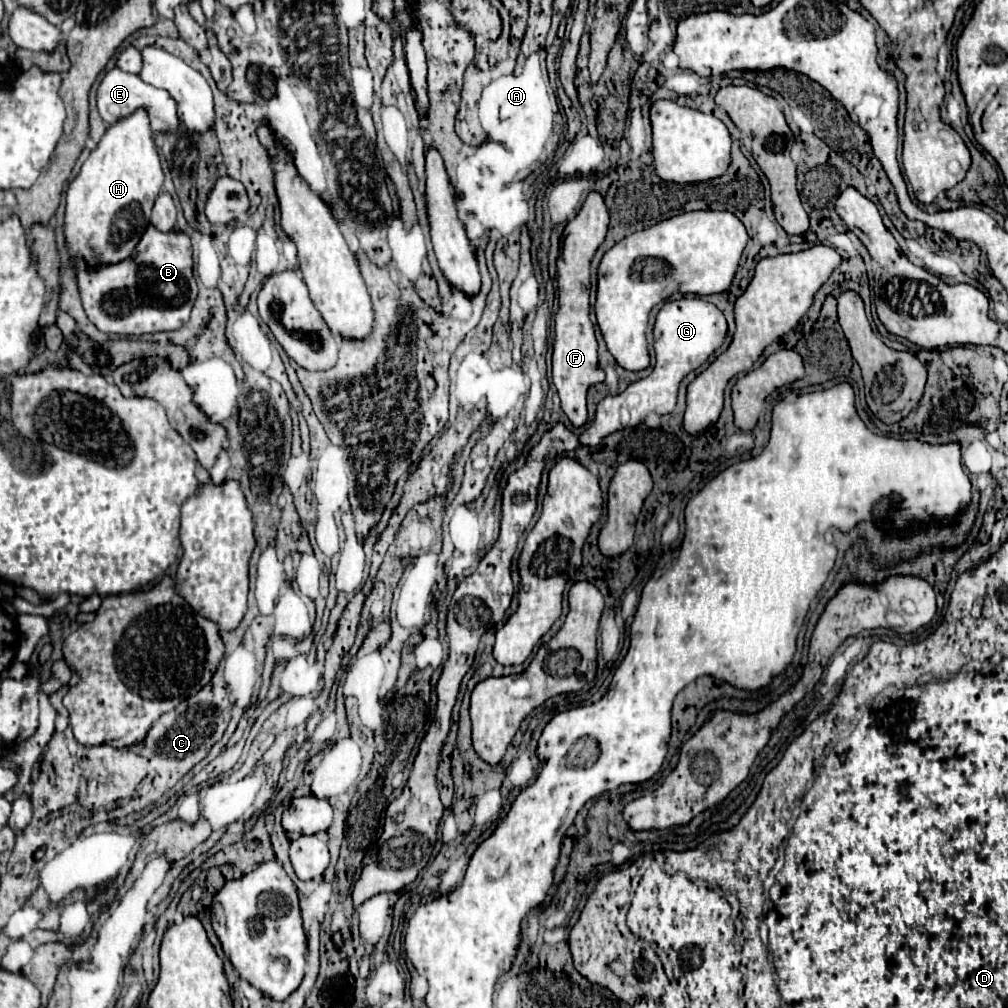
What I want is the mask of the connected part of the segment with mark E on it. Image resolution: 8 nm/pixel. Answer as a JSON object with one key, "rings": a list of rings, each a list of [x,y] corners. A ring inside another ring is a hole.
{"rings":[[[113,67],[111,71],[105,73],[105,77],[101,79],[99,83],[99,89],[97,89],[97,109],[99,109],[99,115],[105,123],[115,123],[119,121],[121,117],[127,117],[131,115],[135,109],[139,107],[147,107],[149,109],[149,117],[151,117],[151,127],[157,133],[161,131],[175,131],[177,125],[179,125],[179,117],[177,117],[177,105],[175,101],[169,97],[167,91],[163,89],[157,89],[153,85],[147,85],[143,83],[137,75],[133,73],[125,73],[117,67]]]}

